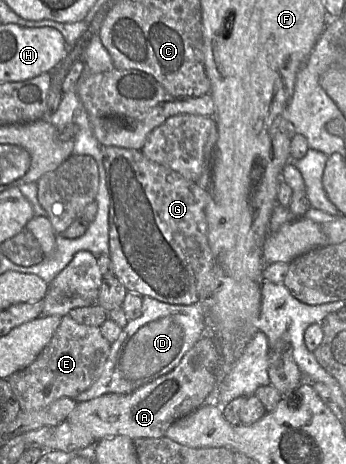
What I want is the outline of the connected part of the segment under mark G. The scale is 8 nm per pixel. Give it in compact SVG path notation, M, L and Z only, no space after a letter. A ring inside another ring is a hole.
M102 146L103 163L109 192L112 195L112 206L109 220L109 255L114 267L114 275L120 280L128 292L148 296L169 304L188 305L202 302L214 294L218 280L214 275L214 258L208 241L208 226L205 215L207 203L206 190L183 177L180 173L148 159L141 150L115 146Z

